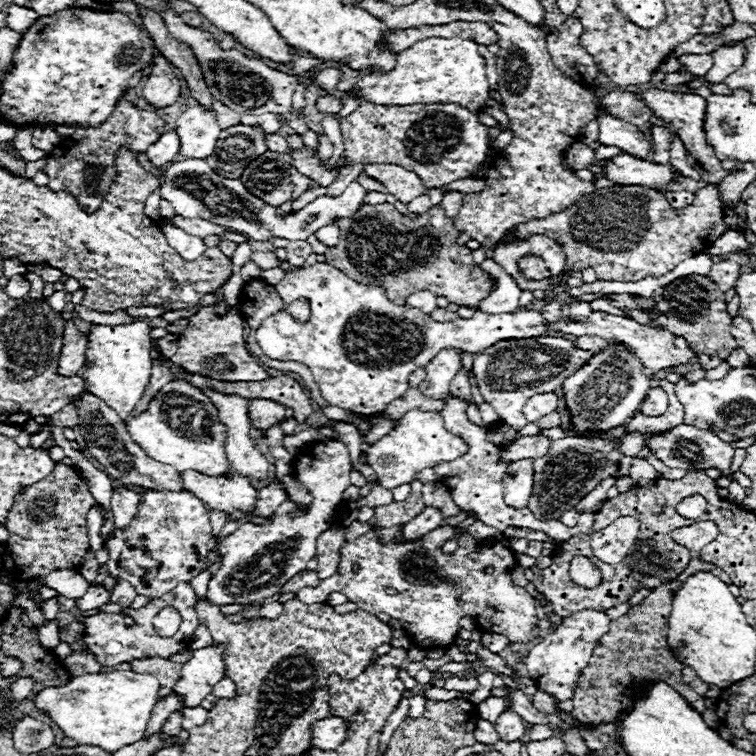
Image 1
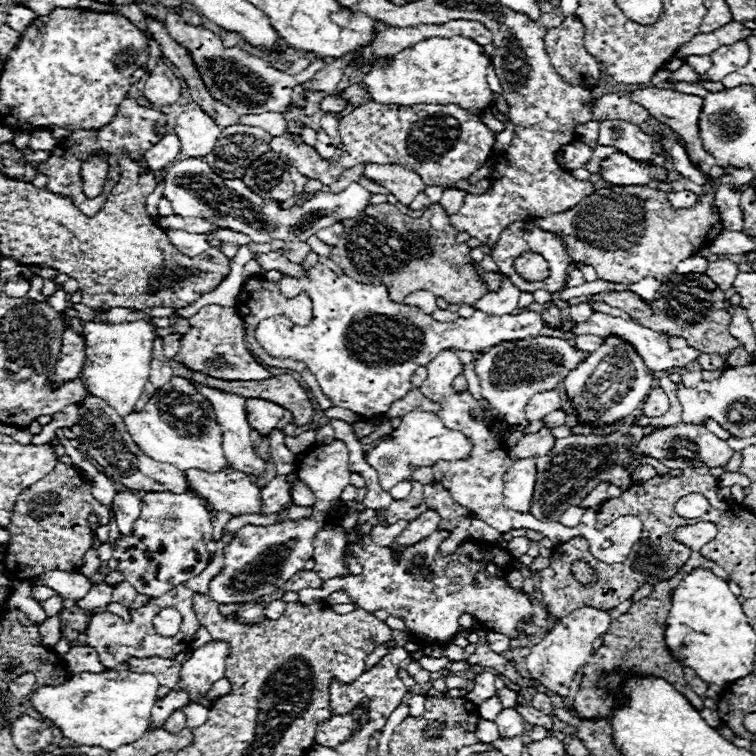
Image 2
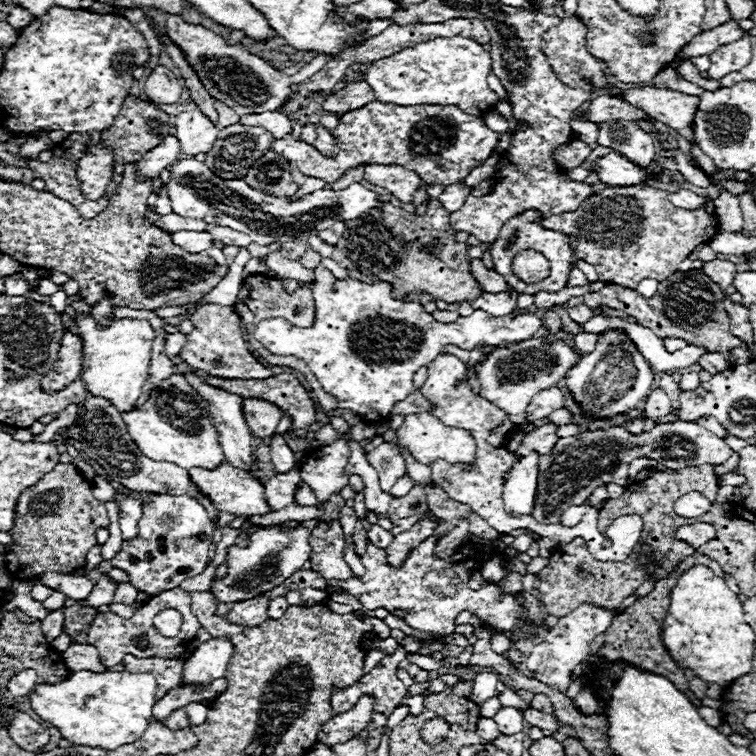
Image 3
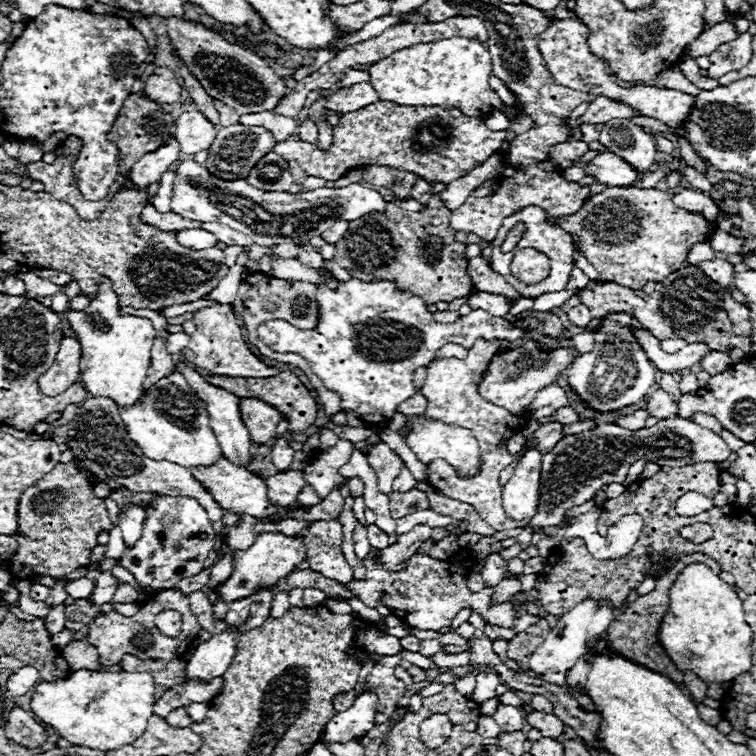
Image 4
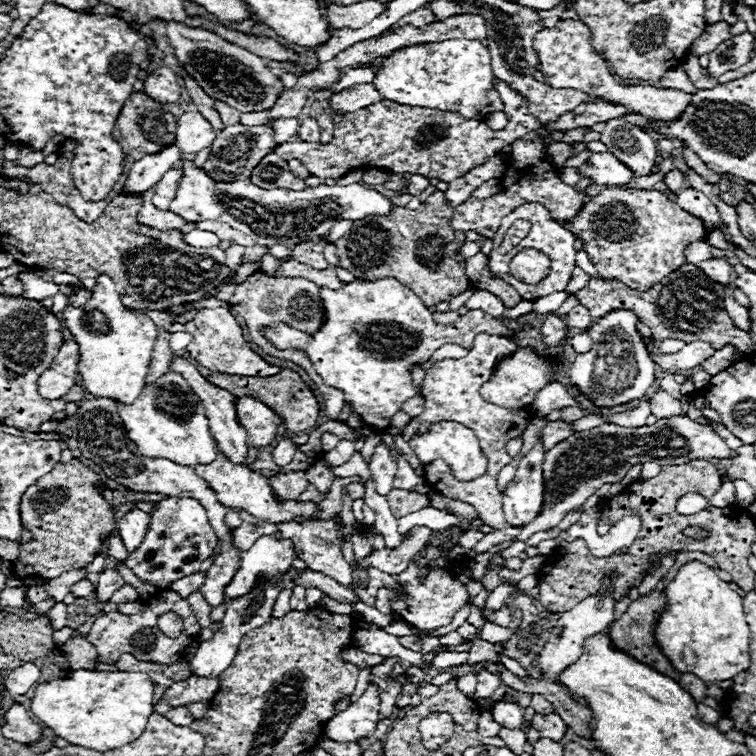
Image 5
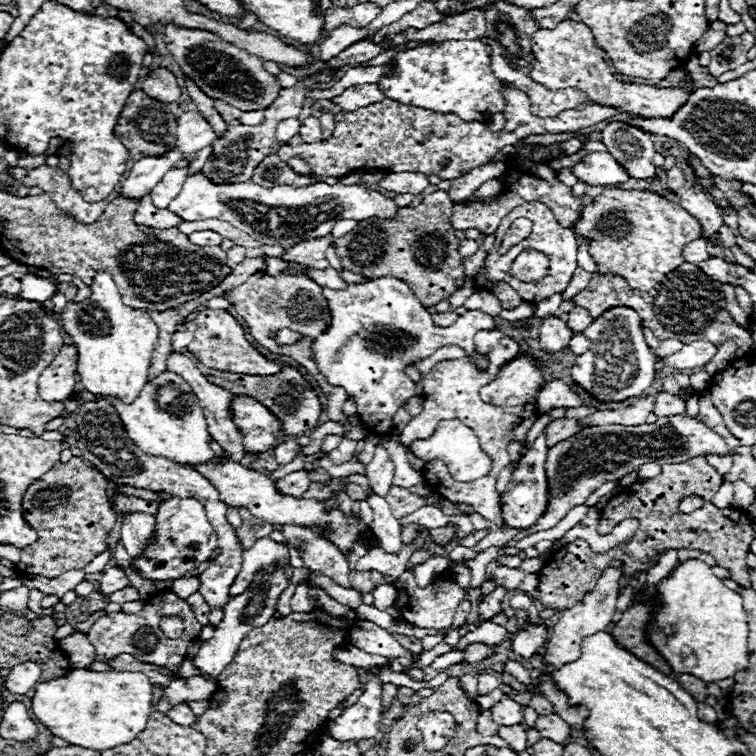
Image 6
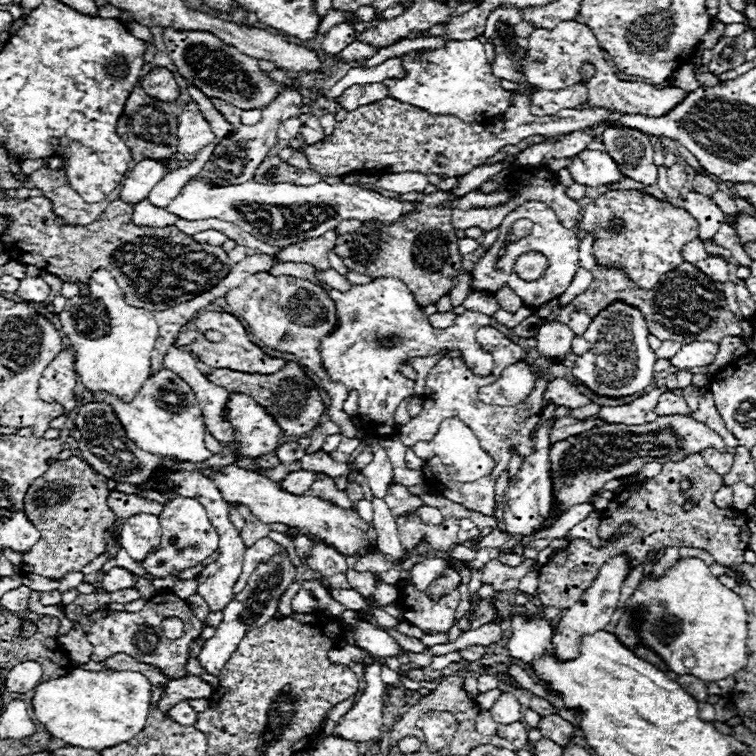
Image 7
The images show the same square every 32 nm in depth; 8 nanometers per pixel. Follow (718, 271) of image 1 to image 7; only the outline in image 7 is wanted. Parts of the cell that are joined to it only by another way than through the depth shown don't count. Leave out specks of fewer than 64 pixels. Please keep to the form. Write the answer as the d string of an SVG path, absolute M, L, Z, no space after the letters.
M708 256L706 260L696 262L696 268L706 272L706 276L710 276L712 280L728 282L728 262L722 260L720 256Z

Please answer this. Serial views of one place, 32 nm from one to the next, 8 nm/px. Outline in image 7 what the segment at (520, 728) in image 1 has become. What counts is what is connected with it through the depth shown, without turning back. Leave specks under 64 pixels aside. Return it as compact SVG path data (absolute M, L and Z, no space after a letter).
M502 692L502 696L490 708L490 714L492 720L498 724L512 724L522 720L522 706L516 702L516 698L510 692Z

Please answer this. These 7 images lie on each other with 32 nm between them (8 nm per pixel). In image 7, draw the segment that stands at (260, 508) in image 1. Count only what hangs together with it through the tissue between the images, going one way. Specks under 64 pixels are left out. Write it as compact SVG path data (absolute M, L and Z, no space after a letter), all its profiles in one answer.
M298 470L298 472L290 472L284 480L280 480L278 484L282 486L282 490L286 490L288 494L304 494L306 490L310 490L314 482L314 472L308 472L308 470Z

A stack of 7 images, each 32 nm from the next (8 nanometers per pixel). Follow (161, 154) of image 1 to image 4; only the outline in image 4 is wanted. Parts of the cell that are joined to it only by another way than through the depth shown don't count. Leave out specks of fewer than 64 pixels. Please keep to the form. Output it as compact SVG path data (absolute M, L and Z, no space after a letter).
M170 138L168 142L164 142L160 148L156 148L154 152L144 154L134 166L132 166L132 180L136 186L150 186L154 182L160 180L160 176L174 164L178 162L180 156L180 144L176 142L176 138Z

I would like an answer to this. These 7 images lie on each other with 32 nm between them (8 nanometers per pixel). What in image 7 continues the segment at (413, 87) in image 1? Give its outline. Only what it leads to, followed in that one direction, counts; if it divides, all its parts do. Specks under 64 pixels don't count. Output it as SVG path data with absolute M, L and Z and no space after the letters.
M476 38L474 40L448 40L444 48L426 48L420 52L422 54L418 54L418 50L414 50L414 52L406 52L400 56L406 76L384 80L384 84L388 88L388 96L392 96L404 104L412 104L416 108L434 112L434 114L454 114L464 122L480 122L480 124L490 124L494 120L494 116L502 116L506 112L506 108L510 106L510 94L506 90L502 90L500 80L492 74L490 60L488 60L484 44L480 40L476 40Z

